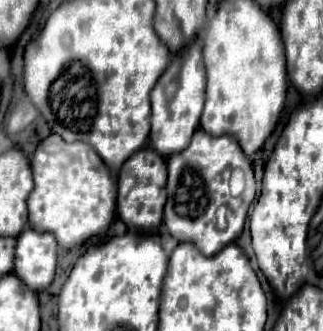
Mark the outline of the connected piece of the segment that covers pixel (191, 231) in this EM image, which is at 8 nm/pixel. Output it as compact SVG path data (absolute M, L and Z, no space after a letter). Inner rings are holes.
M198 129L186 147L186 151L168 157L168 203L164 209L164 227L180 243L194 243L200 253L216 255L226 245L234 243L244 229L248 207L256 195L254 171L250 159L242 153L238 141L230 135L212 137ZM234 169L244 171L244 191L240 195L230 193L230 175ZM226 207L226 227L218 229L216 211Z

